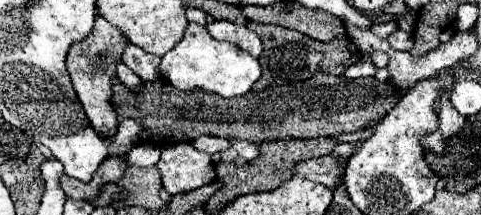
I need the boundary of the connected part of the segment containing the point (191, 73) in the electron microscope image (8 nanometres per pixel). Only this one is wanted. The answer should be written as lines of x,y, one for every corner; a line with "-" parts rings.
189,23
183,39
163,55
161,75
175,89
181,91
203,89
221,97
237,97
245,95
251,89
251,85
261,77
261,67
255,57
251,57
243,49
237,49
237,45
217,41
209,35
209,31
203,25

